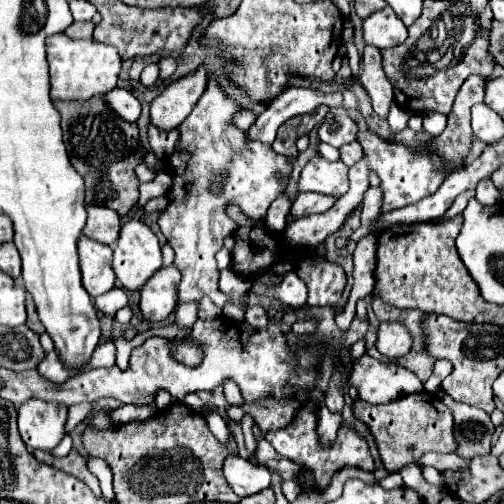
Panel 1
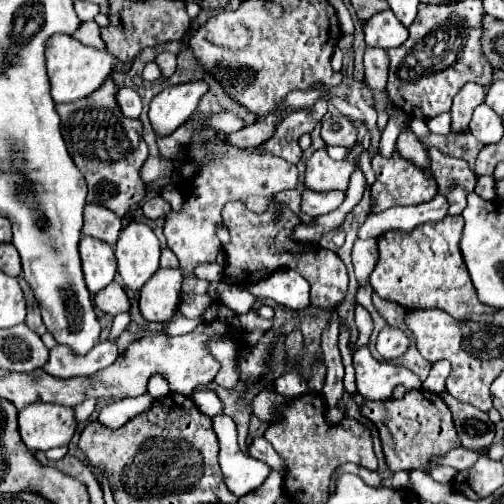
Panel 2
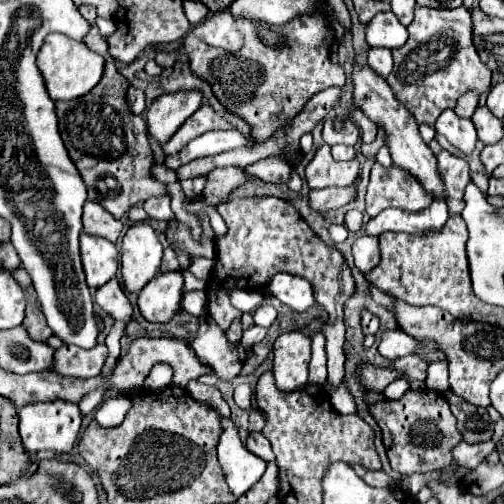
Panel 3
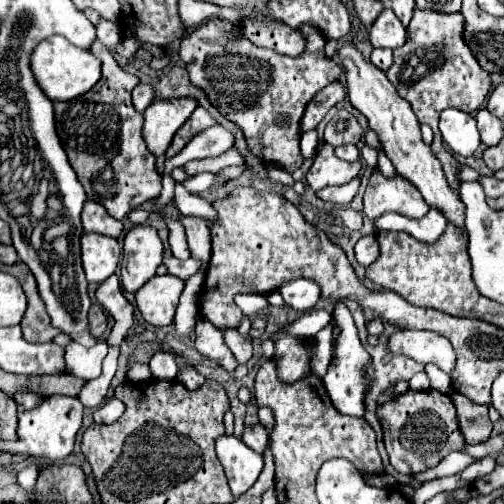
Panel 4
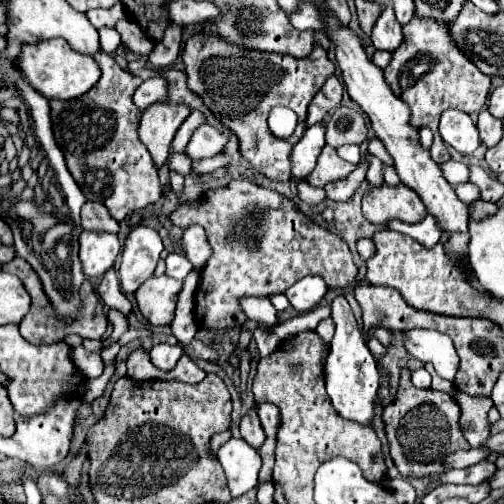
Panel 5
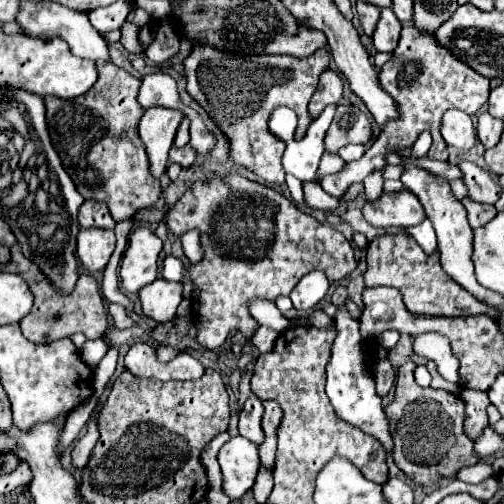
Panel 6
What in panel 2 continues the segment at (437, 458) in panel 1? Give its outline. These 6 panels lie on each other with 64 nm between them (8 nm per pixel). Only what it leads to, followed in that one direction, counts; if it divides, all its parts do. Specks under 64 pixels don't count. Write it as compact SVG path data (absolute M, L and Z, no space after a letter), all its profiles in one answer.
M458 446L458 448L452 448L448 452L448 456L440 458L440 464L442 466L452 466L456 470L466 470L466 468L474 466L478 456L484 456L484 454L488 454L488 450L470 450L470 448Z

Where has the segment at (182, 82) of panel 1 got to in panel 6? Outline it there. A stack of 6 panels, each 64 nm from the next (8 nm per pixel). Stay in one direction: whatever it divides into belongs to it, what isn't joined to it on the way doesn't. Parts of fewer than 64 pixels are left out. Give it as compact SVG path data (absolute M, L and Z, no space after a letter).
M150 108L140 120L140 140L146 146L150 174L160 180L166 174L168 150L174 144L176 128L184 116L170 108Z

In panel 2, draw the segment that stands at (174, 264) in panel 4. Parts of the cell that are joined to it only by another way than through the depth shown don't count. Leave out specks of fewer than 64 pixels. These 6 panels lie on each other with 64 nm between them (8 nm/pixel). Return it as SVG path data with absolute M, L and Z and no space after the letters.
M208 262L208 264L198 264L194 268L194 274L202 280L208 280L208 282L214 282L214 280L220 280L222 278L222 266L218 262Z

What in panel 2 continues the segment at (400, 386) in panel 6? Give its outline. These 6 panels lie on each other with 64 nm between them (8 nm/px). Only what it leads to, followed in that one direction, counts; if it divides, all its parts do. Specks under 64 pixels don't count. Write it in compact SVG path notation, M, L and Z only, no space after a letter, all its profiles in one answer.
M410 390L400 400L380 400L380 402L366 402L362 406L362 414L372 420L380 432L386 464L392 472L400 470L416 470L422 468L430 472L438 466L438 458L446 456L450 448L460 444L452 414L444 400L428 390Z

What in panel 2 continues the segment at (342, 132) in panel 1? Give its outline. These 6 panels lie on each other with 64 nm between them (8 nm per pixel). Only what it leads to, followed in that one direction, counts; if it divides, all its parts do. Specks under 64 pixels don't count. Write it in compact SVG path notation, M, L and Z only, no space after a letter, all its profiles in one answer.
M328 116L322 120L322 140L328 146L354 146L358 132L346 116Z

